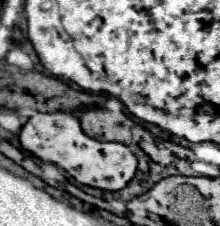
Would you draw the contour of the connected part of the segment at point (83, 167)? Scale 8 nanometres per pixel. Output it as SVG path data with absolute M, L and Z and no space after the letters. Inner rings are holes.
M53 112L53 114L35 114L21 130L21 146L35 154L45 162L53 162L67 170L77 182L101 188L101 190L121 190L137 170L135 154L121 142L99 142L81 132L77 116L69 112Z

